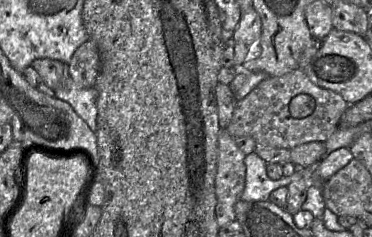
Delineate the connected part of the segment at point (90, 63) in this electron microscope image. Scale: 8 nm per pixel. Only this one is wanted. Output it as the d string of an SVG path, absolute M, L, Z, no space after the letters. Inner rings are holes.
M88 38L66 65L73 84L82 88L94 86L100 72L100 54L96 43Z

